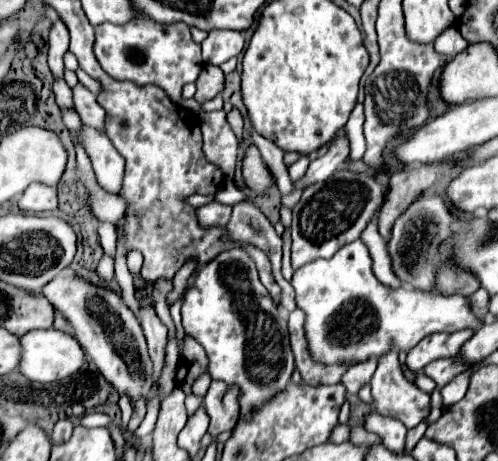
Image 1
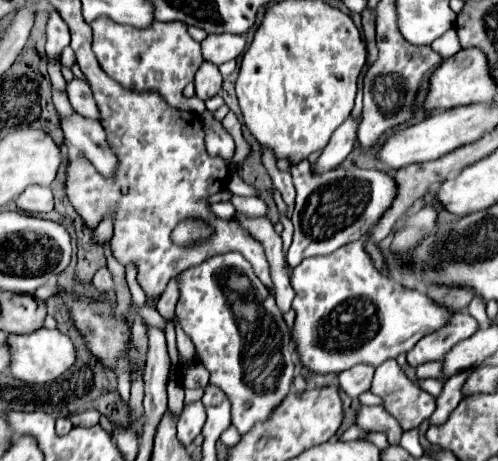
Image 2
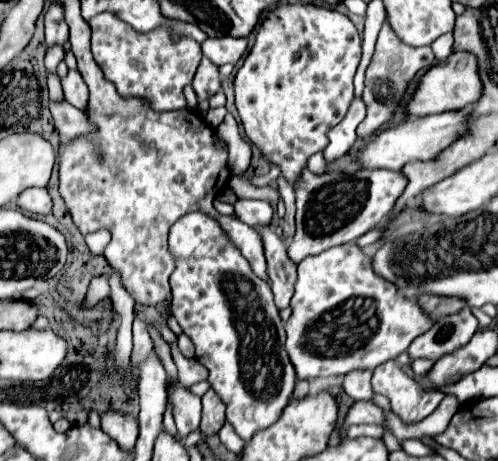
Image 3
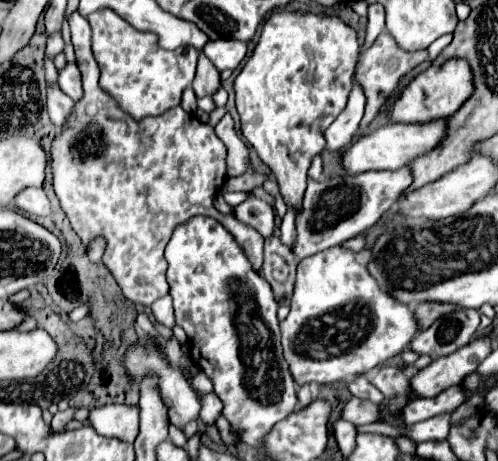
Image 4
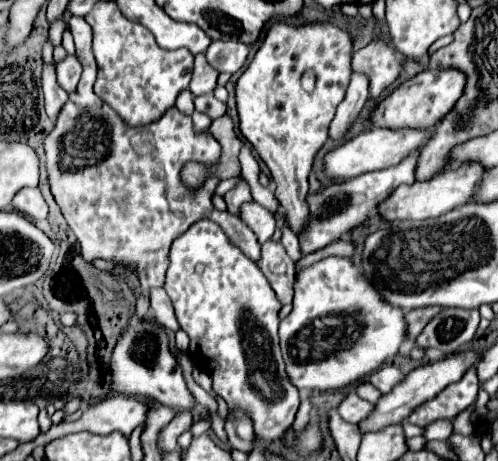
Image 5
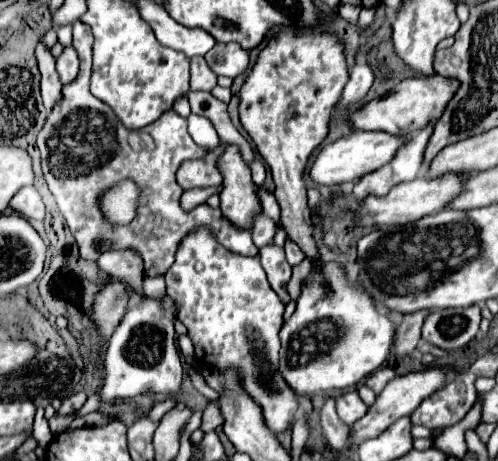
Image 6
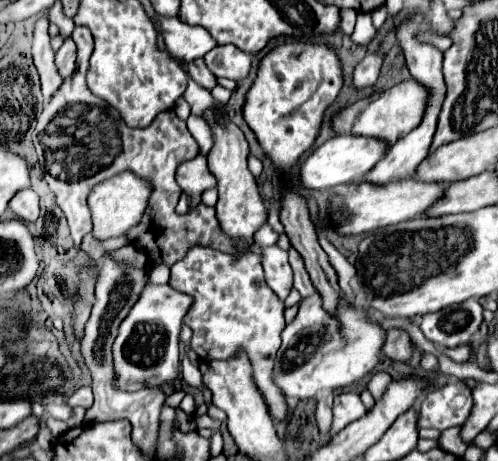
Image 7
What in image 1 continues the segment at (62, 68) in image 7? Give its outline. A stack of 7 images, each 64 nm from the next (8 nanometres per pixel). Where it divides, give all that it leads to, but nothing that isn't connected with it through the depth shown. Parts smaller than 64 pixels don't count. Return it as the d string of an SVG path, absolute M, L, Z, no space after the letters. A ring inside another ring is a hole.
M82 84L72 88L72 92L74 92L74 106L76 106L76 112L82 118L82 124L90 126L90 128L94 128L98 132L106 132L106 126L104 126L106 112L96 102L96 96L92 92L88 92Z

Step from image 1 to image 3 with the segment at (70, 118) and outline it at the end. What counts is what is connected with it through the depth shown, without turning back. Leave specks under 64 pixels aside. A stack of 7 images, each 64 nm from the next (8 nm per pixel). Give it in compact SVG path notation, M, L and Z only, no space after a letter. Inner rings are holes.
M48 74L48 91L51 101L62 102L64 100L64 94L62 91L60 77L57 74Z

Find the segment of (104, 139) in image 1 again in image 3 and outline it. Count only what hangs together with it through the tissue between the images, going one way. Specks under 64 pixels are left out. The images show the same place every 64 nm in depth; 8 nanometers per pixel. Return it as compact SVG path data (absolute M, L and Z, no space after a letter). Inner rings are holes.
M50 104L56 130L60 132L62 142L72 142L80 136L86 136L90 132L96 132L96 126L88 120L86 112L78 112L78 108L72 108L72 104Z

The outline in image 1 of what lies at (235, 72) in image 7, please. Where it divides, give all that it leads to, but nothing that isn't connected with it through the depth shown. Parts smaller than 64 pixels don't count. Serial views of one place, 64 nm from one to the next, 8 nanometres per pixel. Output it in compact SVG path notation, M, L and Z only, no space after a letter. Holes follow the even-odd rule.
M212 30L208 38L202 42L202 58L204 64L220 66L232 56L238 56L244 48L244 36L236 30Z

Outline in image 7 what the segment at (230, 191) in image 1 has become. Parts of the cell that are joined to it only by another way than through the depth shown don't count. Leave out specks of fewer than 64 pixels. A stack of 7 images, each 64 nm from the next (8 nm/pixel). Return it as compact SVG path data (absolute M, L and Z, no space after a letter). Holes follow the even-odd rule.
M264 222L264 224L258 228L258 232L254 234L254 244L260 246L260 248L264 248L264 246L274 246L276 240L278 240L278 234L272 230L272 226L270 226L268 222Z

